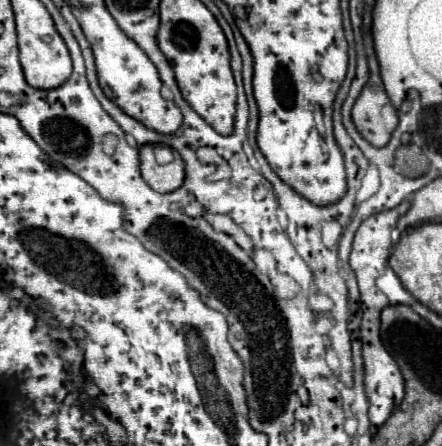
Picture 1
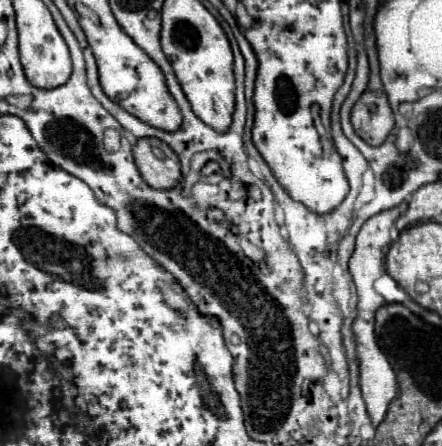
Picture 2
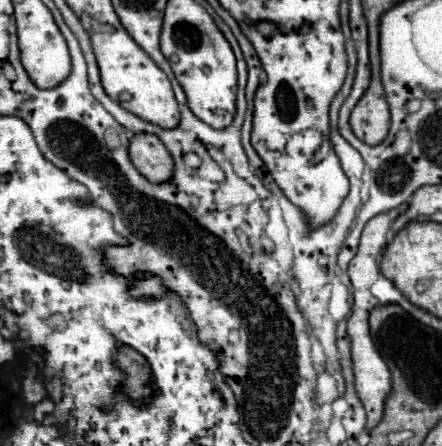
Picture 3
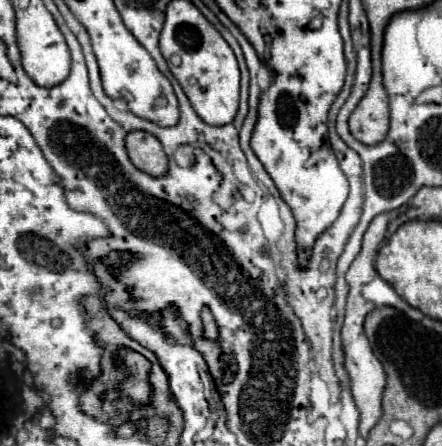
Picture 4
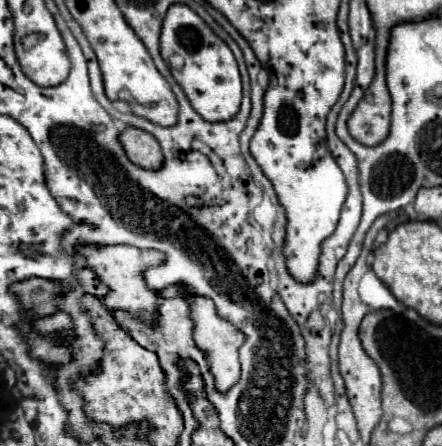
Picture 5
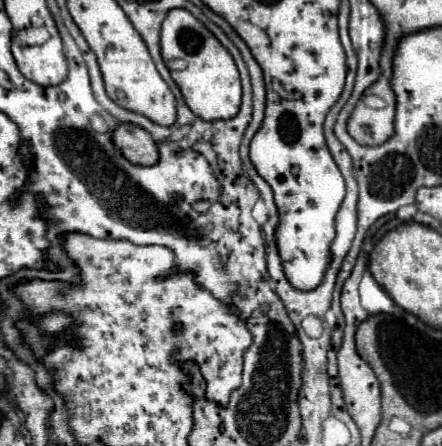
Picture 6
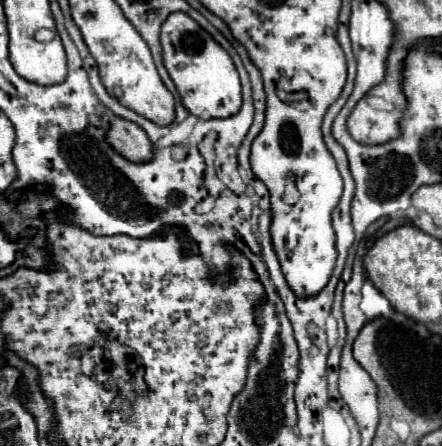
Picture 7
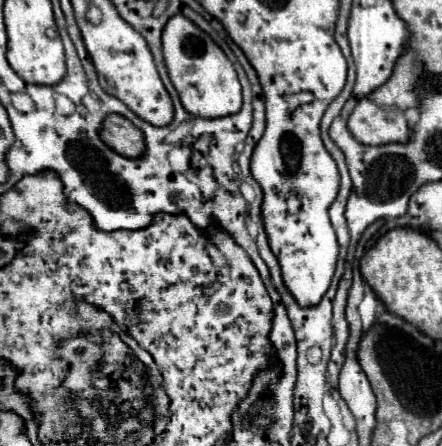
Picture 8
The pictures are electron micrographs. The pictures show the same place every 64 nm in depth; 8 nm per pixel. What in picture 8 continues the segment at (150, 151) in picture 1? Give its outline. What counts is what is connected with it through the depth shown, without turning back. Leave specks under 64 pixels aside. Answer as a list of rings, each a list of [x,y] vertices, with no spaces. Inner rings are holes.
[[[112,114],[104,120],[100,138],[120,156],[126,158],[140,158],[146,150],[144,134],[138,130],[130,120],[120,114]]]

